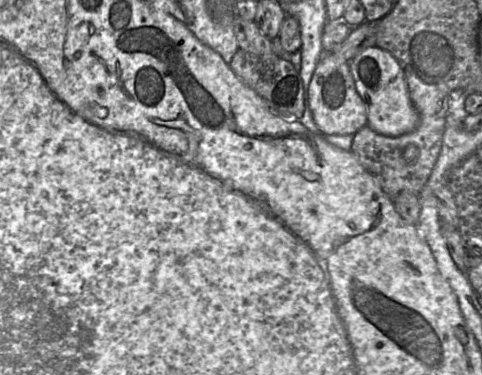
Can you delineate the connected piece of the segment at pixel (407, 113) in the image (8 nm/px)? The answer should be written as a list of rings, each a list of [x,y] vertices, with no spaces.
[[[370,47],[349,61],[355,87],[367,107],[367,126],[378,134],[398,137],[412,132],[419,123],[419,114],[409,96],[405,72],[386,50]]]

